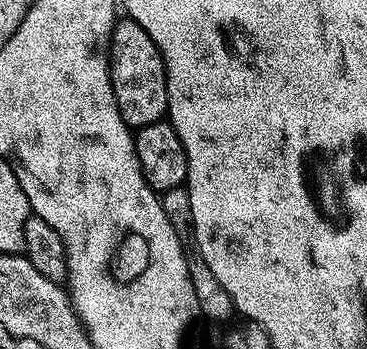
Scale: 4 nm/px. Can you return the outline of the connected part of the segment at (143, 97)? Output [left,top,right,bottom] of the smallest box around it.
[109,16,169,128]

